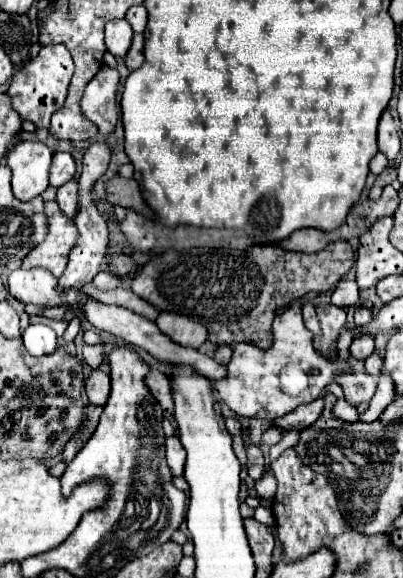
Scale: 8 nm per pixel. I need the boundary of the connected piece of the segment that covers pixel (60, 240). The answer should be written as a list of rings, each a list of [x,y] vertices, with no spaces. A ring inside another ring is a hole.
[[[47,201],[45,213],[49,217],[49,235],[23,259],[21,267],[49,269],[49,273],[61,277],[67,267],[67,255],[71,253],[73,245],[77,245],[77,227],[61,213],[57,201]]]

